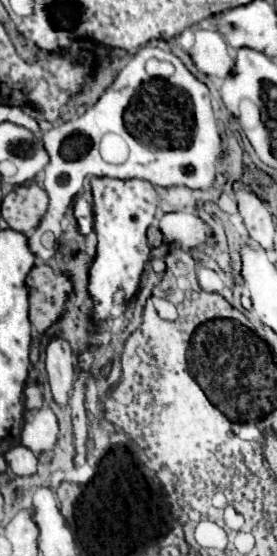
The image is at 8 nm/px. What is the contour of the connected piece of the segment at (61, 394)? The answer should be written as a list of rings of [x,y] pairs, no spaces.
[[[50,341],[50,345],[46,347],[46,371],[54,401],[60,407],[66,407],[74,383],[74,353],[68,341]]]

